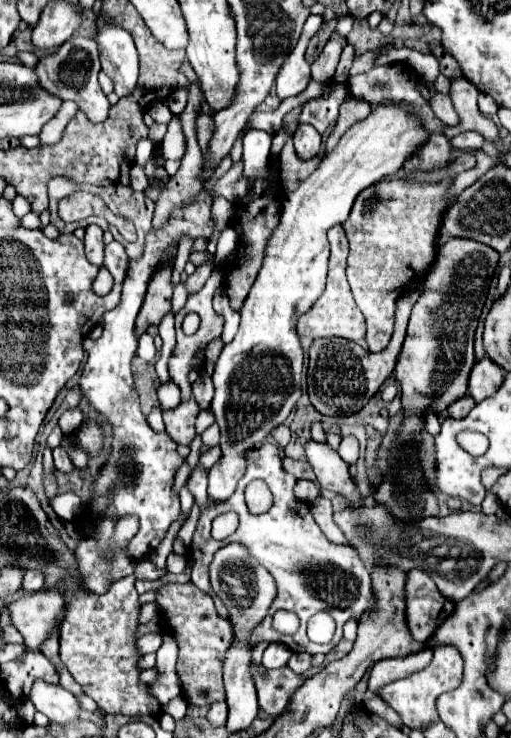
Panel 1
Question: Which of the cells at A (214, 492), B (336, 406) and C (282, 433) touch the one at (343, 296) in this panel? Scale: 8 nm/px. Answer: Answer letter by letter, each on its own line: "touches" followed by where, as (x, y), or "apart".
A: touches (325, 279)
B: touches (335, 336)
C: apart

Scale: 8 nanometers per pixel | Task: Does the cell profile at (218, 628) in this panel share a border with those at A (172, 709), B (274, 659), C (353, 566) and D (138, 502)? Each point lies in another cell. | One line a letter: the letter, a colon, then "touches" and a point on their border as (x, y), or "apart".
A: touches (186, 700)
B: apart
C: touches (209, 597)
D: apart

